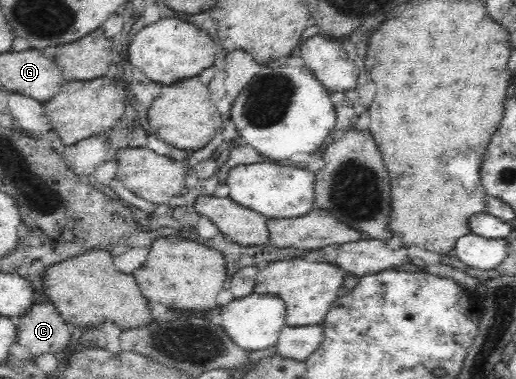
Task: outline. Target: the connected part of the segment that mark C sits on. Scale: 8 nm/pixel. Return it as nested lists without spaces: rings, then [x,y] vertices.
[[[40,299],[30,308],[30,311],[26,312],[26,315],[21,315],[19,325],[16,327],[18,328],[18,343],[29,348],[29,352],[35,357],[48,352],[53,354],[61,352],[67,347],[71,338],[67,323],[48,299]]]

